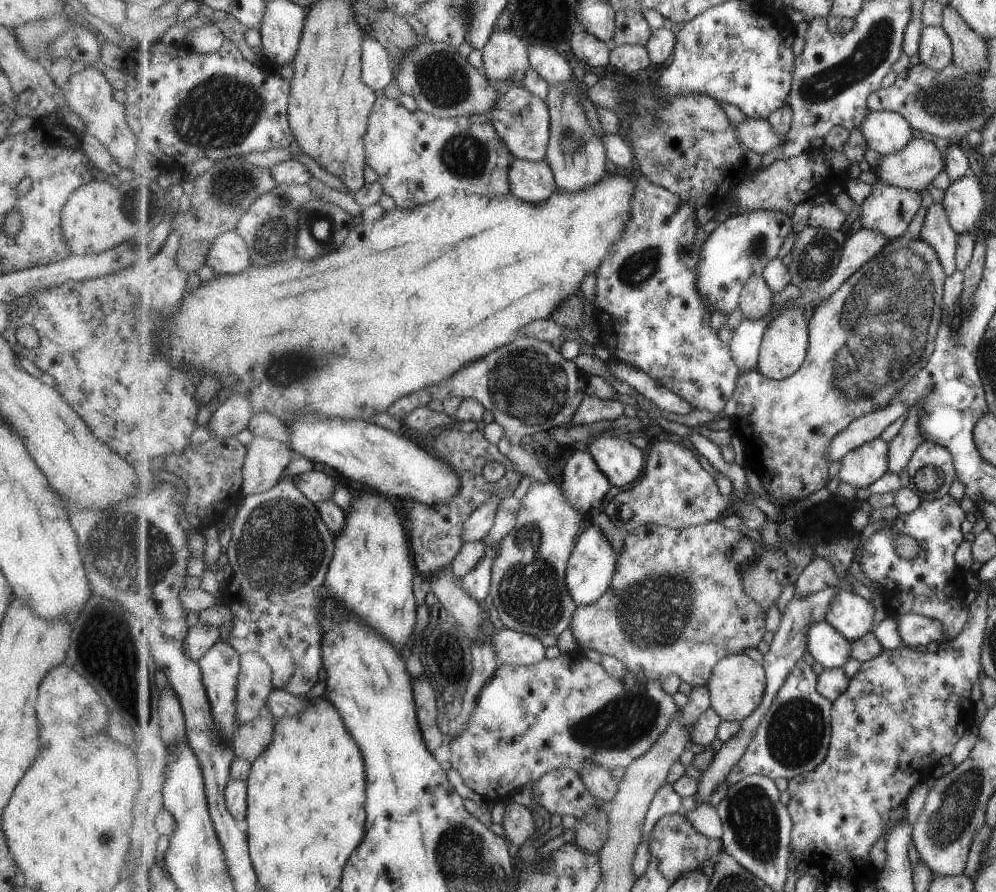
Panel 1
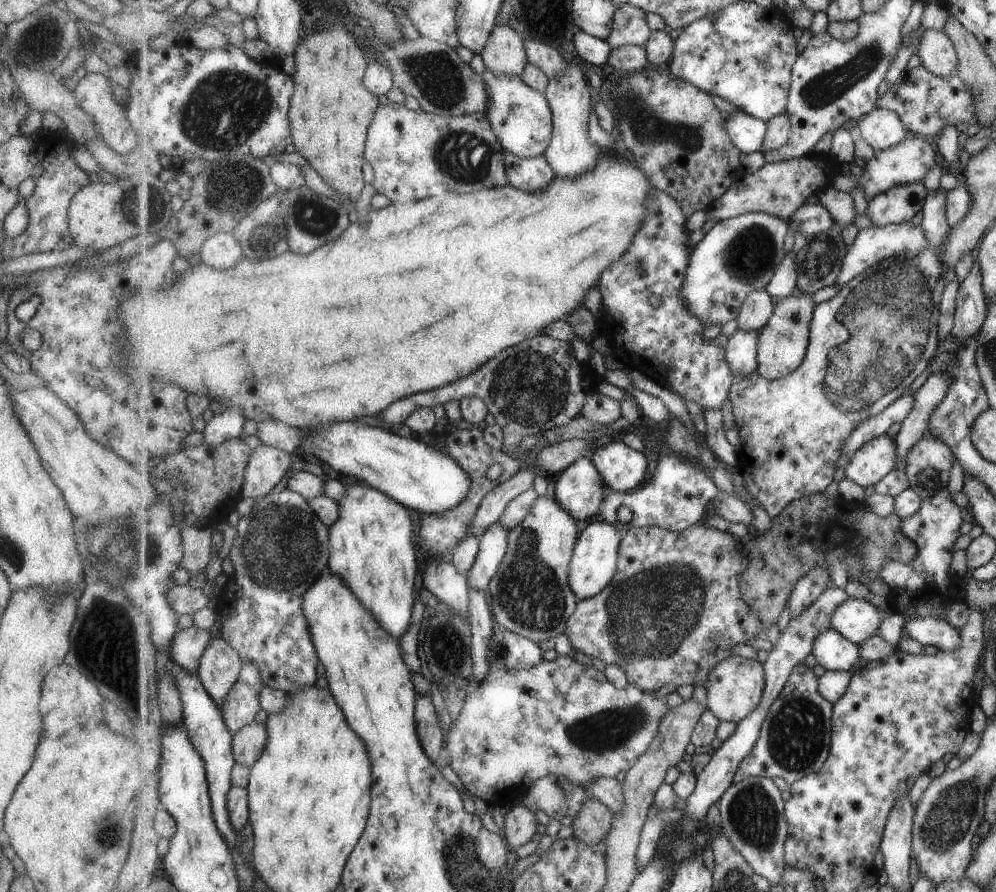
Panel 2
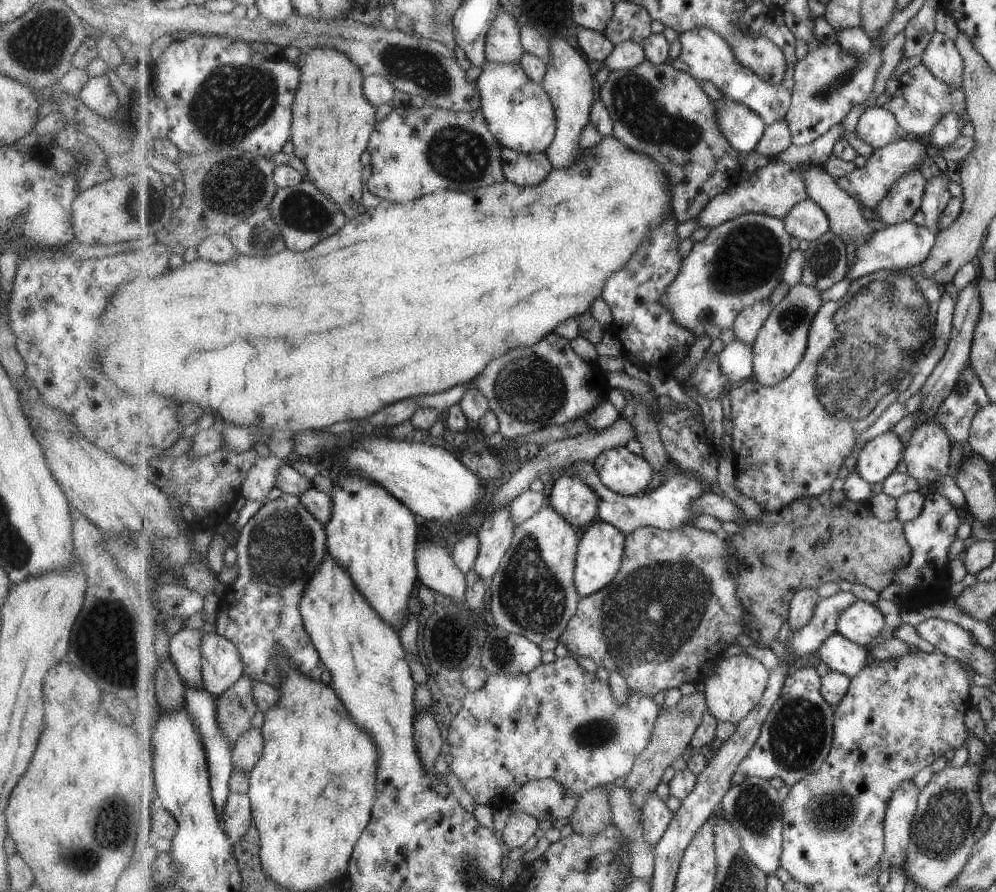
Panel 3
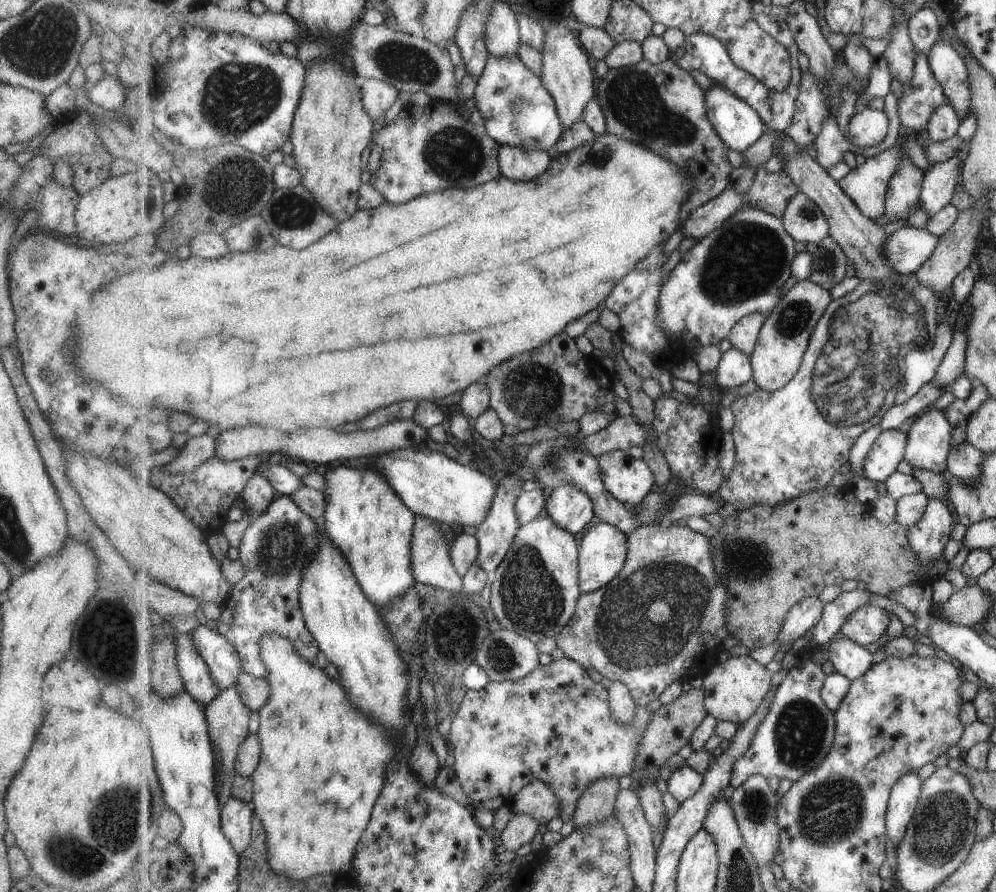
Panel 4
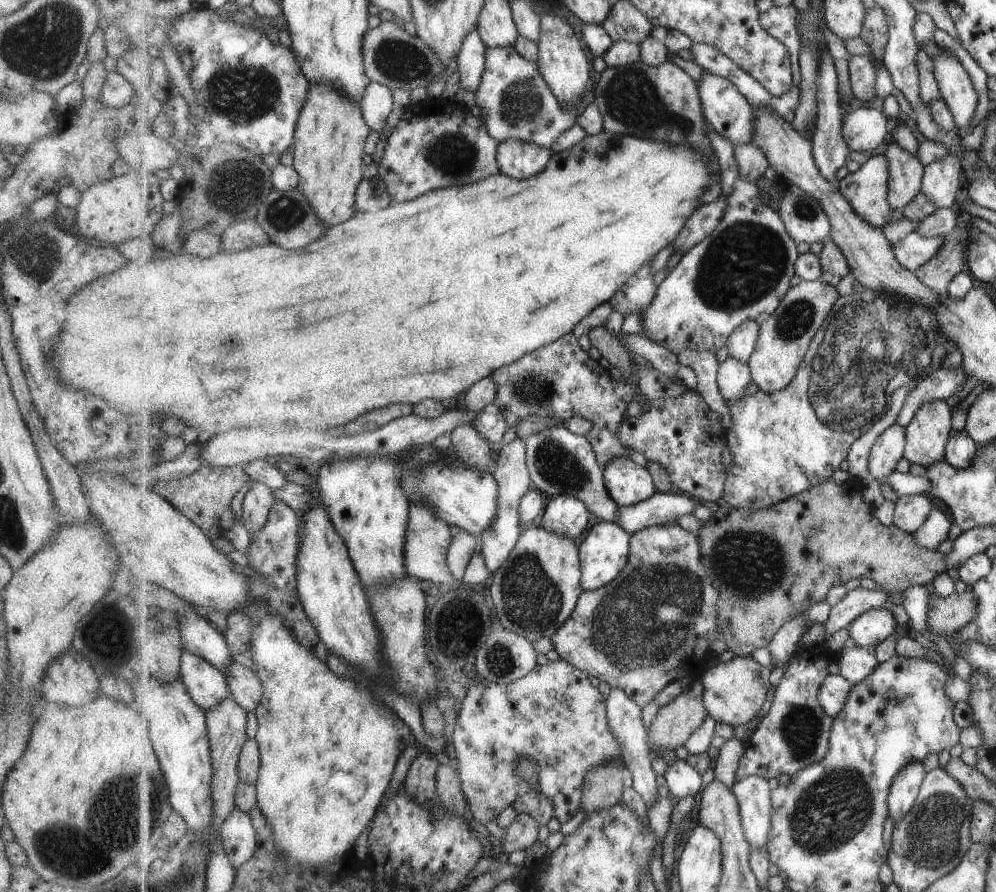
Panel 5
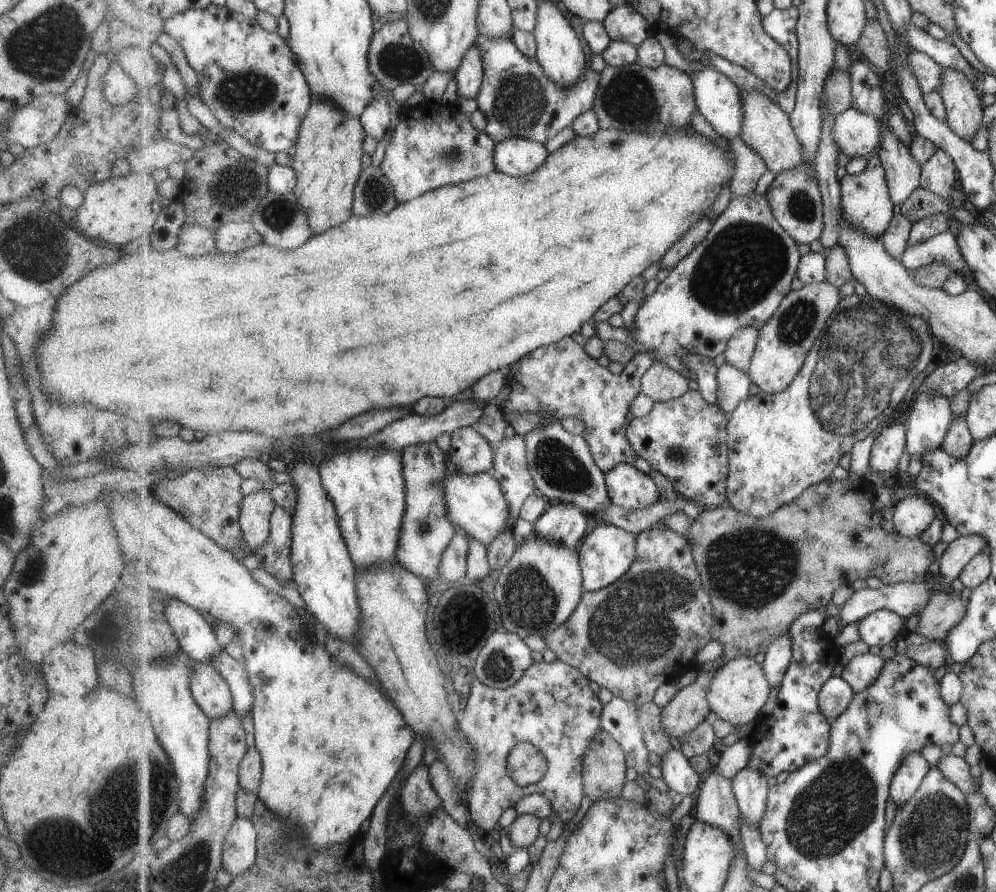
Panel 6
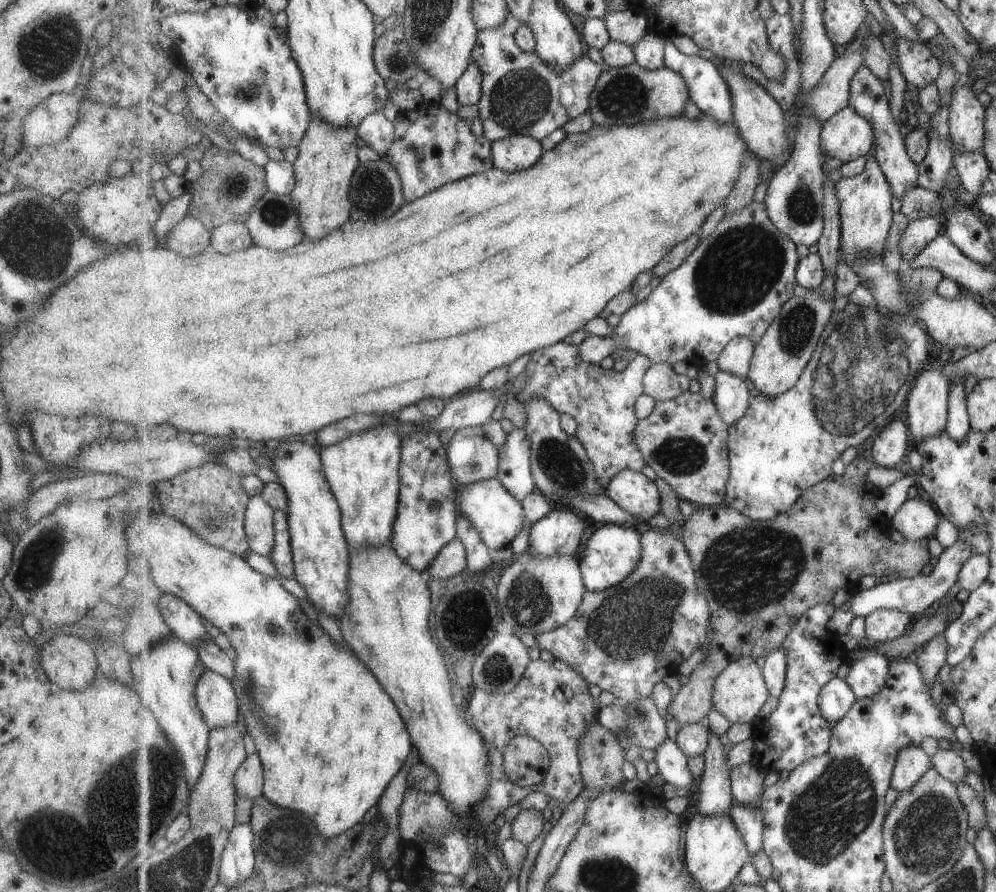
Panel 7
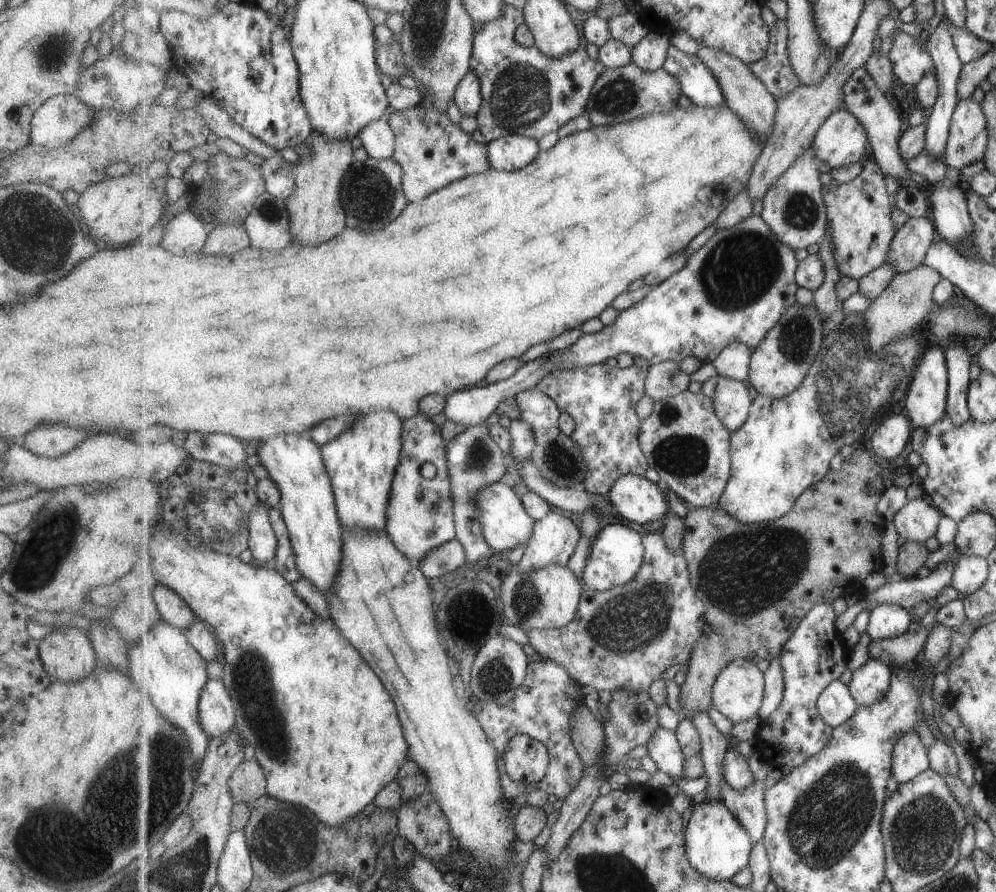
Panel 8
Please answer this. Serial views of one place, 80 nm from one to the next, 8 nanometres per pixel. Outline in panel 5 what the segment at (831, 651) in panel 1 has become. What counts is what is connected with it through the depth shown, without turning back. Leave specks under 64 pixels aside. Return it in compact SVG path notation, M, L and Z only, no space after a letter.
M847 644L839 657L837 664L840 666L840 675L856 685L868 677L880 665L875 654L861 646Z

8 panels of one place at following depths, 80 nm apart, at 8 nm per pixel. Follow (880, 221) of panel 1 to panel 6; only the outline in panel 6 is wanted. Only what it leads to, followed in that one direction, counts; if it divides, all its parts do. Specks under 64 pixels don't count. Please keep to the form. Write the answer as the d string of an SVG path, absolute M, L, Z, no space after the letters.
M888 126L876 154L885 166L891 198L895 205L901 206L922 187L923 166L913 157L910 146L903 144Z

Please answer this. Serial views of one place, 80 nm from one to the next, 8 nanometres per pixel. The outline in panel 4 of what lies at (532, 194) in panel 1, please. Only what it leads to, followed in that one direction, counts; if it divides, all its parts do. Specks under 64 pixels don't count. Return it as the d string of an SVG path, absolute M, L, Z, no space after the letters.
M503 145L499 154L502 175L510 180L531 182L543 176L554 156L552 151L527 150L519 146Z

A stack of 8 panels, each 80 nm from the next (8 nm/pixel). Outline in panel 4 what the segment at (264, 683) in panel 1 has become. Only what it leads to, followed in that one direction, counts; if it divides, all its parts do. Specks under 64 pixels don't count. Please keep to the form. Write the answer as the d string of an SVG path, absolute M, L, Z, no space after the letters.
M233 686L222 690L221 694L207 706L206 720L208 728L210 729L210 738L214 745L214 754L216 758L221 762L221 770L219 770L219 780L217 782L223 782L223 784L217 784L218 800L221 806L225 806L229 802L229 798L232 796L231 782L235 780L237 772L235 772L235 758L239 754L239 748L241 744L247 740L249 734L249 714L253 710L243 702L243 696L239 692L237 686Z

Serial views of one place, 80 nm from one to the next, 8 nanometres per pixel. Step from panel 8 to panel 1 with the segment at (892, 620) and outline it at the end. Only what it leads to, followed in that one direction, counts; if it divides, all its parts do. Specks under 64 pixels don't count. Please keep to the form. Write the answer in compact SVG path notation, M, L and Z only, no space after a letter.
M839 590L839 594L835 598L831 598L826 621L838 632L841 632L847 640L855 642L861 636L866 636L869 632L875 630L875 606L869 600L865 600L859 594L855 594L853 590Z

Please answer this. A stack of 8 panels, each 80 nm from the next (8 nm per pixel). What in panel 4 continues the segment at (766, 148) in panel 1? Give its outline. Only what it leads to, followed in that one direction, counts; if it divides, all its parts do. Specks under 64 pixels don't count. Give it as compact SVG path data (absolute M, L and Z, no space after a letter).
M717 85L706 94L709 120L731 149L747 151L768 130L759 112L731 90Z

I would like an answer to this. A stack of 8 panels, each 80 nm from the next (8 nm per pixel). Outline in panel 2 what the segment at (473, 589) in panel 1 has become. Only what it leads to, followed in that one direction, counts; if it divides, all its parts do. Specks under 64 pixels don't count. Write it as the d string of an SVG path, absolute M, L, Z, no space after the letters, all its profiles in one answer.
M497 522L480 538L481 550L474 567L468 574L470 588L488 591L491 580L498 574L507 554L509 531Z

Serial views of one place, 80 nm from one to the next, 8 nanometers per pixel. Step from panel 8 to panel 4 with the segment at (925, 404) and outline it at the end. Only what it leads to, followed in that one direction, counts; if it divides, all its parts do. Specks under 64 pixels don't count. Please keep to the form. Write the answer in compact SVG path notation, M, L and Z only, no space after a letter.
M938 403L913 422L904 459L913 470L943 474L947 468L952 428Z

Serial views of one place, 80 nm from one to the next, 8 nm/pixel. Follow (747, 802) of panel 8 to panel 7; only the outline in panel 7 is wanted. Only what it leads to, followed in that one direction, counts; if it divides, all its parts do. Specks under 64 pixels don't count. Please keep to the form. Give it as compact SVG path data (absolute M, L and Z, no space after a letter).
M735 801L735 808L731 808L731 817L736 828L745 838L747 848L750 849L751 859L755 860L755 854L759 854L765 848L765 814L761 806L745 806Z

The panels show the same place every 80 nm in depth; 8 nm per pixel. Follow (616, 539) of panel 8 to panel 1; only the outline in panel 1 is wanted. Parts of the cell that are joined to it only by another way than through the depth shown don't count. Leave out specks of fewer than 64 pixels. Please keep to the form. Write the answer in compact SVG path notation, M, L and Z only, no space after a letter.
M586 523L573 548L567 568L566 584L577 606L589 606L589 604L599 602L603 598L603 594L611 587L618 569L619 553L615 552L611 540L607 540L607 536L603 536L603 534L605 532L601 528Z

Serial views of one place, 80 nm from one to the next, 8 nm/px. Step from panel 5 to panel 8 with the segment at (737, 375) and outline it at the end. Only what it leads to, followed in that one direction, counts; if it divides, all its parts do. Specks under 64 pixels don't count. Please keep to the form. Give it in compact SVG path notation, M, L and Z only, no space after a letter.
M720 375L717 380L719 382L713 397L716 410L723 424L733 433L749 419L754 400L751 400L749 388L743 382Z

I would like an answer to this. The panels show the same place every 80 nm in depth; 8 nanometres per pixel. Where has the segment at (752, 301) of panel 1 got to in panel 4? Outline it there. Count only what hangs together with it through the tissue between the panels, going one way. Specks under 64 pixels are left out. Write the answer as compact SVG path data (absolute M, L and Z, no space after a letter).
M761 312L743 316L743 319L735 324L728 337L732 347L741 350L747 356L752 356L767 317Z

